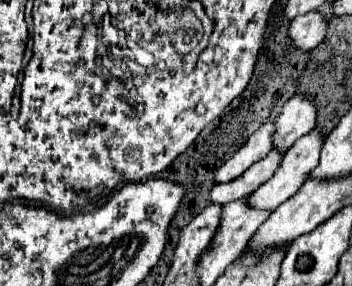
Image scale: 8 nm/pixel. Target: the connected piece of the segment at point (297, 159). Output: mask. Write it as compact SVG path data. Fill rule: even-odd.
M313 129L311 133L303 135L297 143L293 143L293 147L285 153L285 159L281 161L275 175L249 195L249 205L273 211L291 195L295 195L309 177L309 173L317 167L323 141L325 135Z

